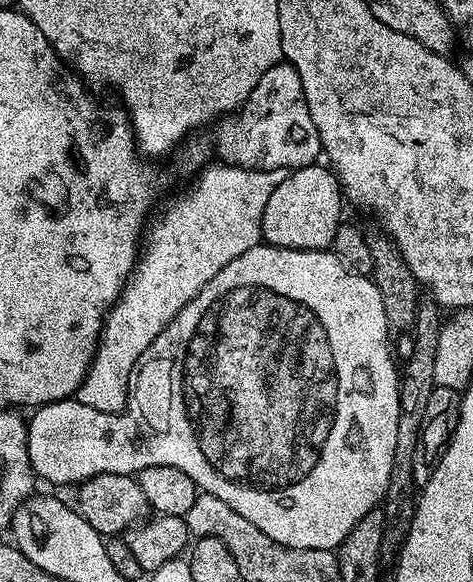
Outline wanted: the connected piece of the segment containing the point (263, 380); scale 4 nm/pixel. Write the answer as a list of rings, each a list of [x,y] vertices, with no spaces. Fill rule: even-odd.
[[[259,244],[255,248],[243,252],[235,260],[231,260],[218,274],[209,275],[209,282],[206,286],[177,313],[175,318],[171,320],[171,324],[167,324],[167,328],[163,328],[163,332],[159,332],[159,336],[155,336],[155,340],[145,349],[143,356],[139,356],[139,360],[132,368],[129,395],[121,413],[113,414],[111,410],[97,410],[93,406],[85,406],[76,397],[64,398],[46,406],[36,407],[32,411],[33,419],[30,417],[27,422],[29,428],[27,432],[29,463],[34,475],[40,481],[42,478],[43,481],[54,482],[57,486],[71,485],[70,487],[85,482],[91,476],[99,476],[100,474],[131,474],[136,476],[140,474],[143,468],[151,468],[152,466],[179,468],[179,472],[187,472],[187,476],[191,476],[191,480],[196,484],[198,491],[211,496],[219,496],[219,500],[223,500],[223,504],[228,504],[230,508],[235,508],[235,512],[239,512],[239,516],[251,520],[251,524],[255,524],[255,528],[259,528],[259,532],[263,532],[263,536],[271,536],[271,540],[275,540],[287,548],[336,551],[342,540],[351,532],[351,528],[355,528],[355,524],[359,524],[359,520],[363,520],[363,516],[367,516],[367,512],[378,509],[384,503],[387,484],[391,480],[391,468],[395,460],[395,432],[399,432],[399,392],[401,388],[398,367],[393,367],[393,358],[389,355],[389,337],[391,337],[391,331],[387,324],[387,312],[383,312],[383,296],[379,292],[379,288],[375,288],[372,277],[351,272],[328,249],[288,250],[285,247]]]

